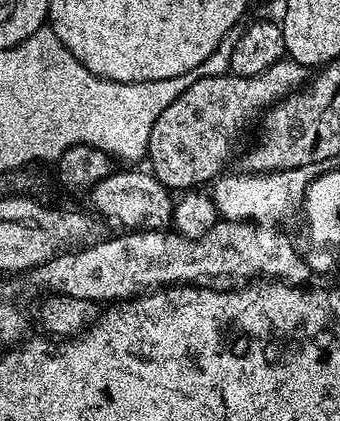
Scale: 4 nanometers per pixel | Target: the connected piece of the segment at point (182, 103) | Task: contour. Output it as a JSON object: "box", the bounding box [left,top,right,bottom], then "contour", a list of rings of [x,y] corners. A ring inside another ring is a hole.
{"box":[147,58,307,190],"contour":[[[288,58],[275,62],[275,66],[267,66],[267,70],[263,70],[263,74],[258,76],[226,74],[194,80],[191,86],[187,86],[187,90],[183,90],[183,94],[179,94],[179,98],[175,98],[175,102],[171,102],[171,106],[167,106],[167,110],[163,110],[163,114],[159,114],[159,118],[151,130],[147,161],[149,160],[148,167],[151,169],[153,177],[164,188],[170,190],[197,190],[218,179],[219,174],[226,171],[225,163],[232,158],[233,147],[236,146],[241,131],[252,120],[253,123],[260,121],[266,110],[272,108],[283,97],[298,91],[306,83],[306,80],[307,69],[302,64],[296,64]]]}

